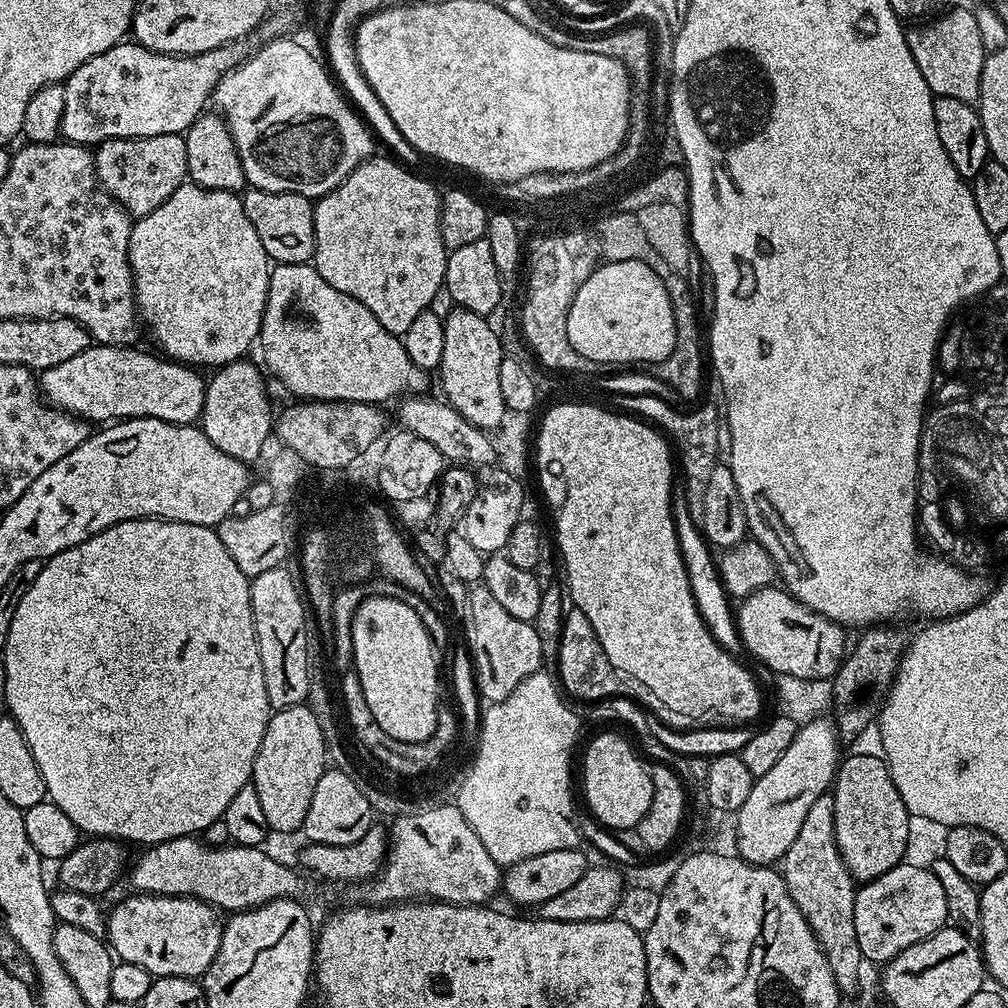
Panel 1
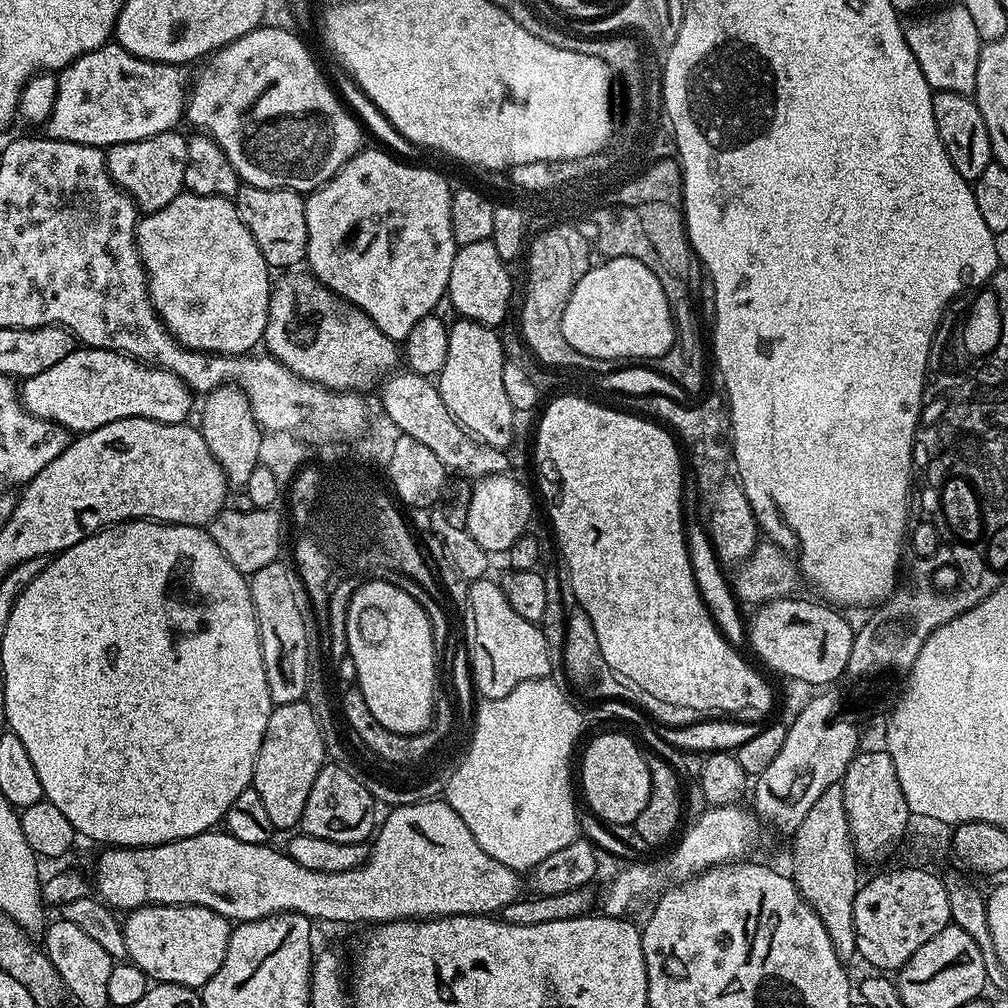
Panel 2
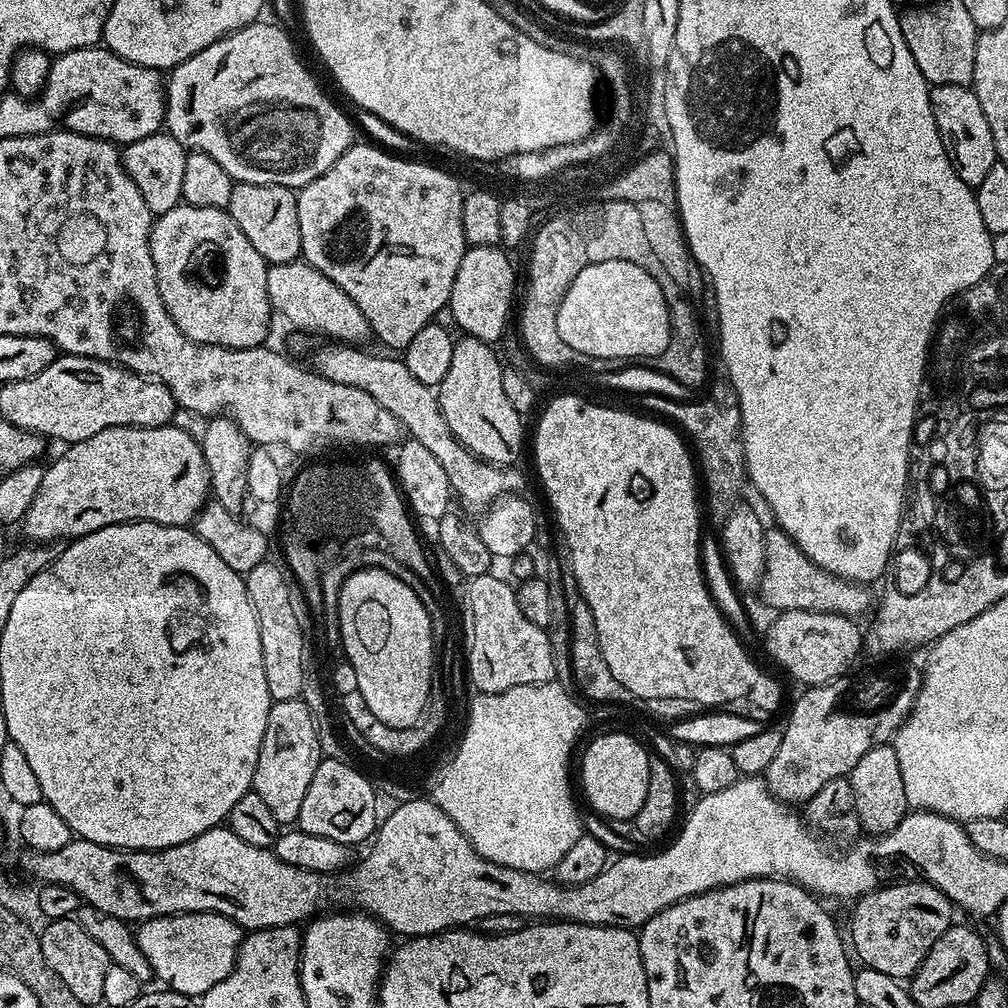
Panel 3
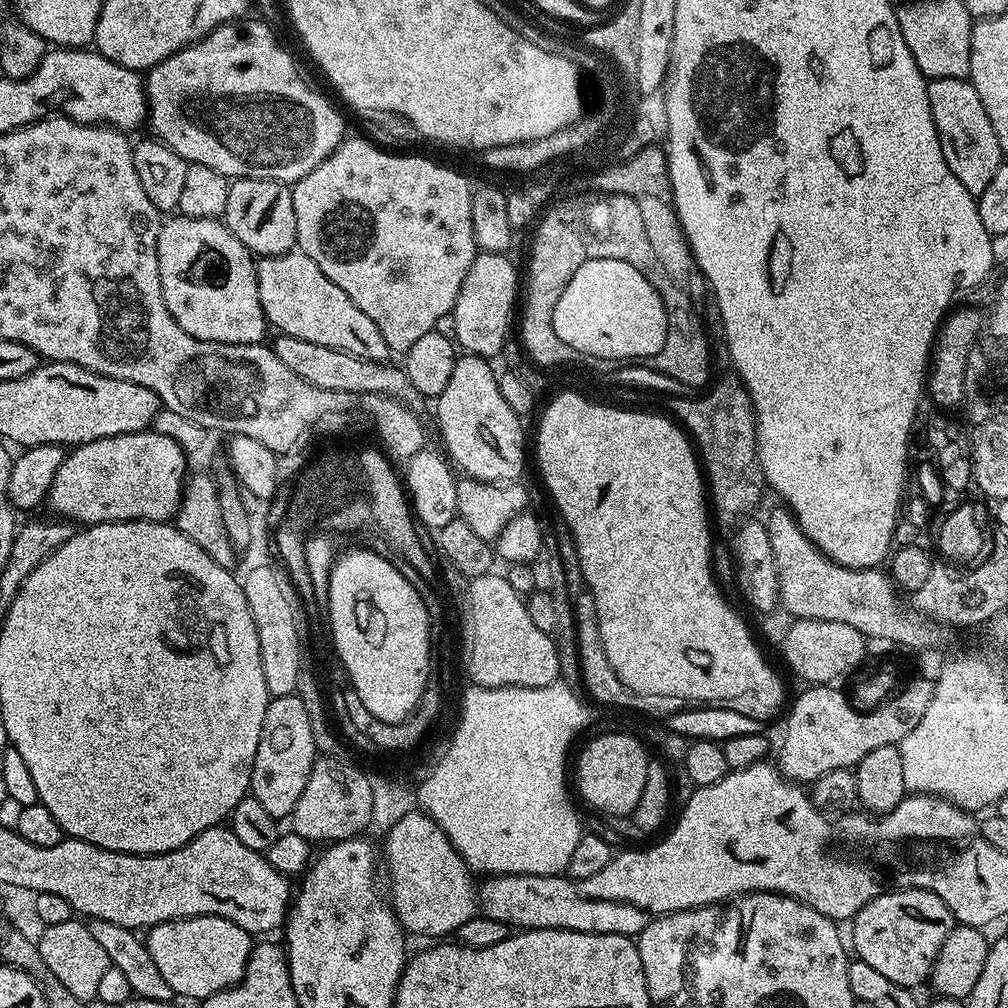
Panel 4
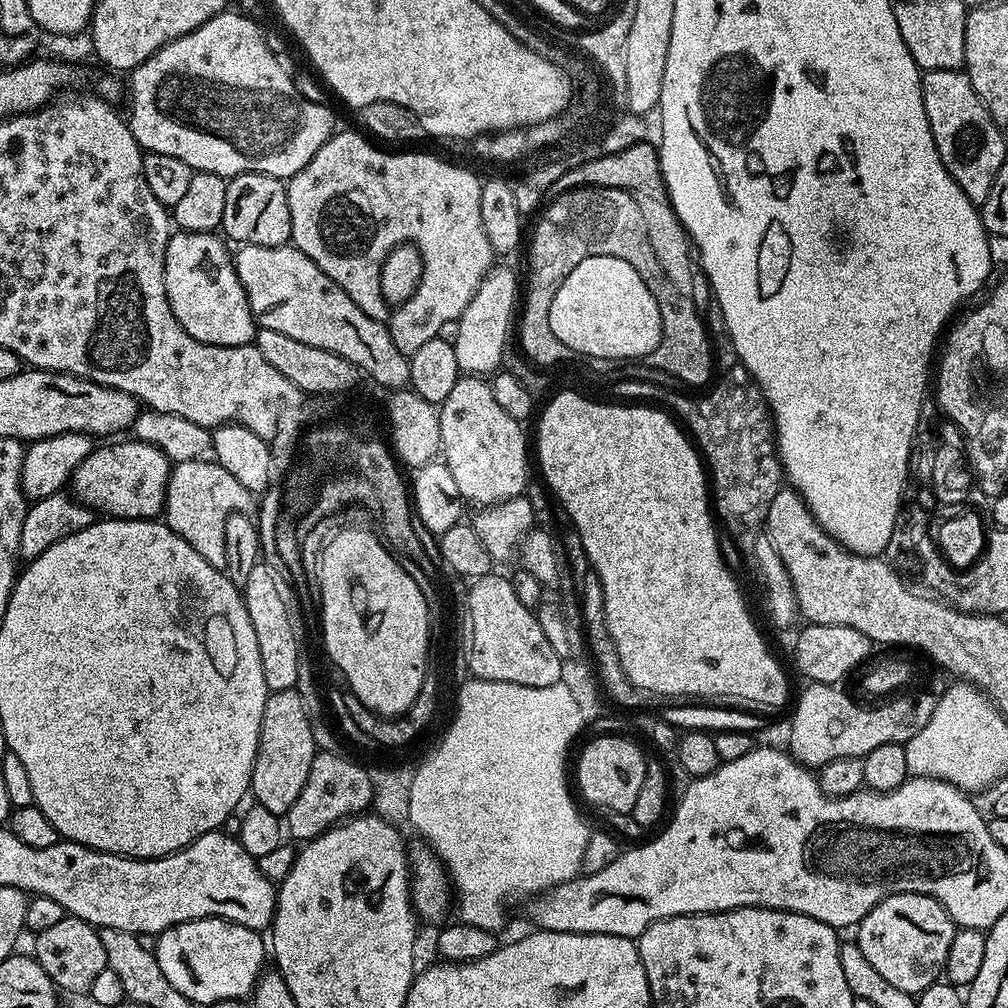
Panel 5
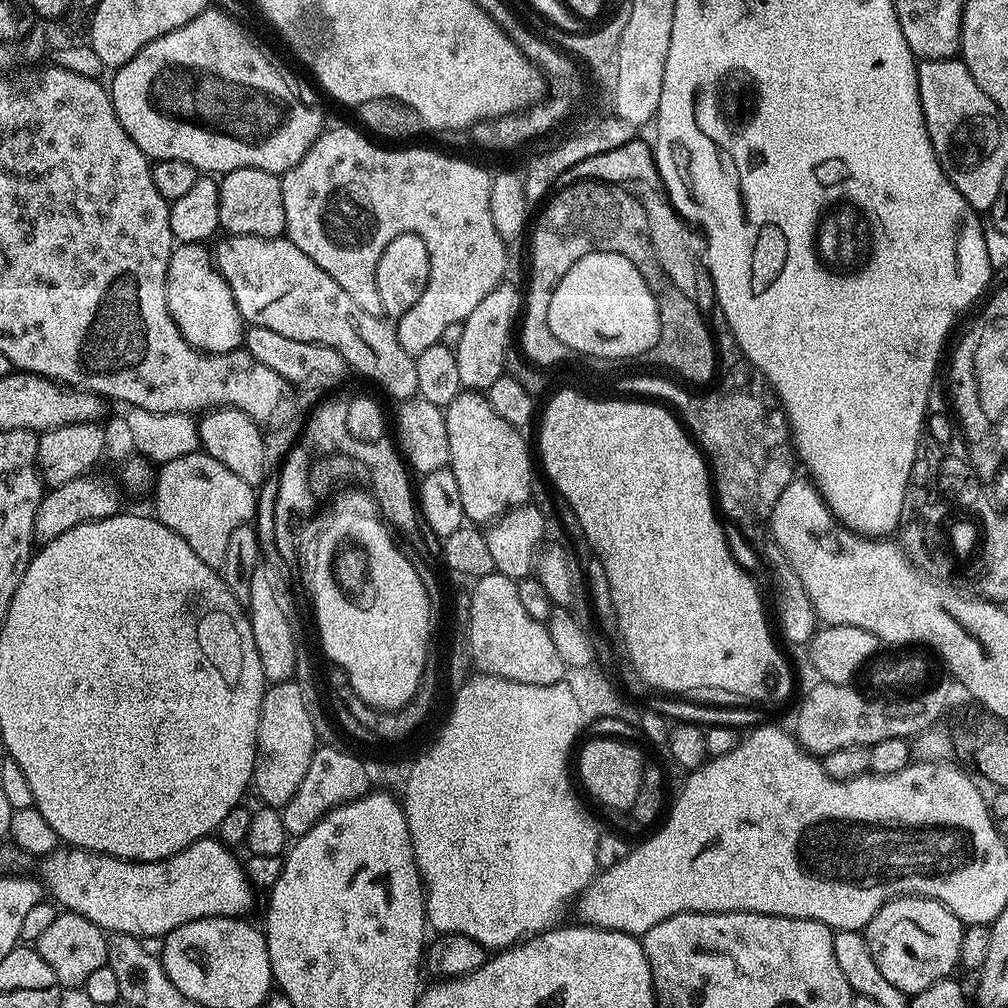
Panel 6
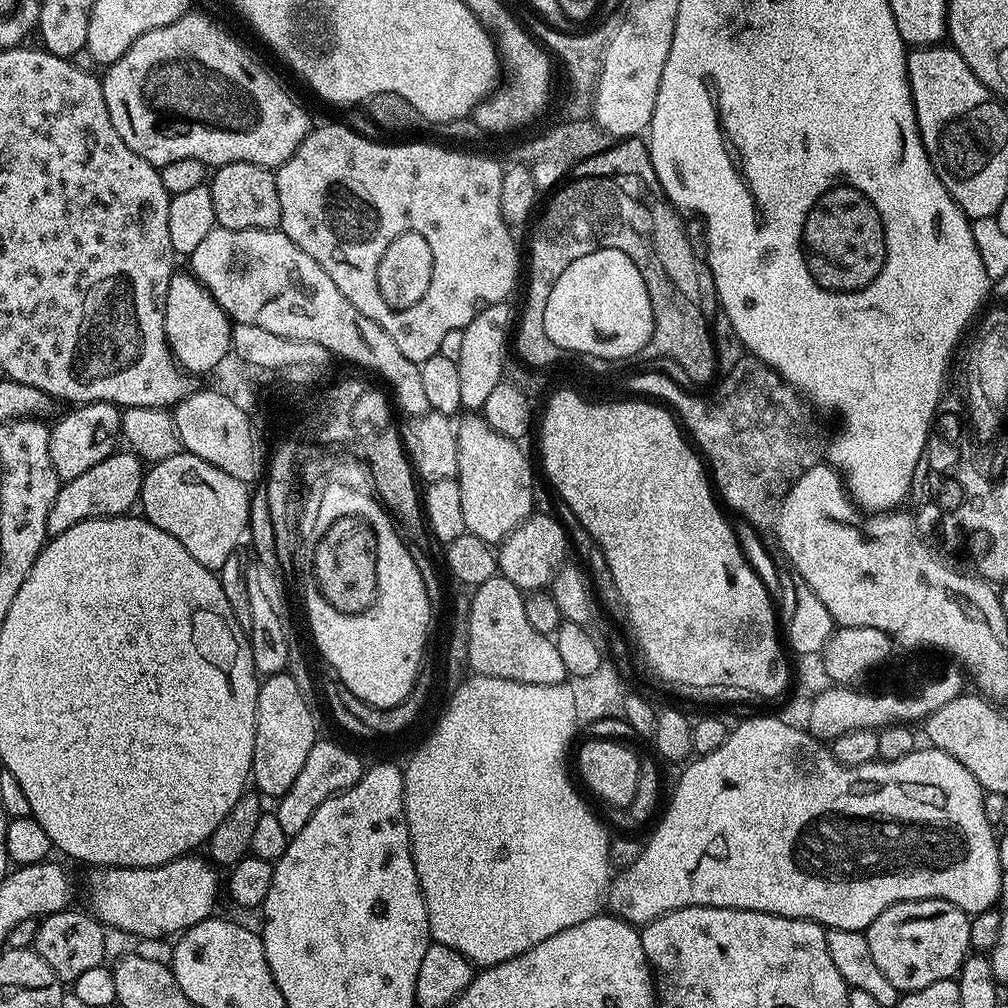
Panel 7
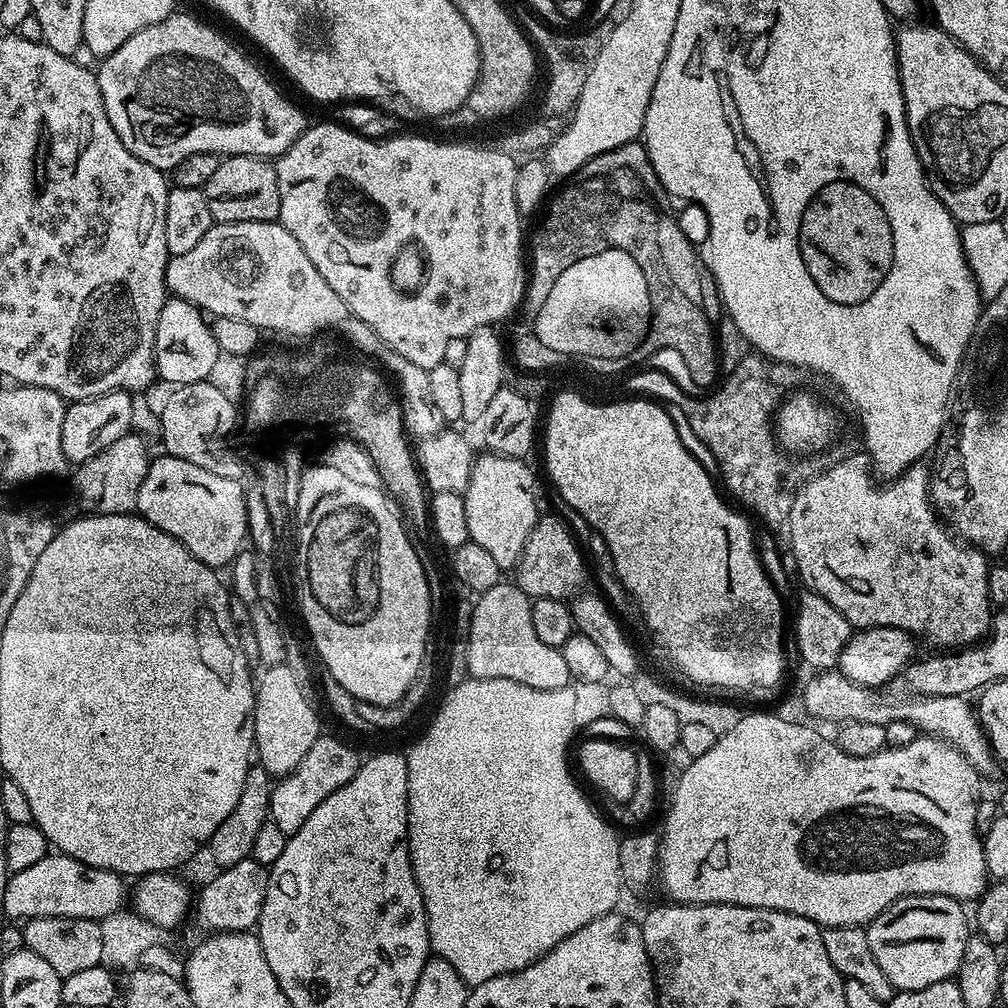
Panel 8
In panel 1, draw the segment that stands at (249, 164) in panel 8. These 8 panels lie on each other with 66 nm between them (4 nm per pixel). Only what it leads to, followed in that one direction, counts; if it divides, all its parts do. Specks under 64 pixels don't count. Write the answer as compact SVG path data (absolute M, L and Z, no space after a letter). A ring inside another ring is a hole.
M252 188L243 193L242 199L246 218L250 218L250 226L254 226L269 261L276 264L306 264L315 257L314 204L309 197L297 192L267 192Z

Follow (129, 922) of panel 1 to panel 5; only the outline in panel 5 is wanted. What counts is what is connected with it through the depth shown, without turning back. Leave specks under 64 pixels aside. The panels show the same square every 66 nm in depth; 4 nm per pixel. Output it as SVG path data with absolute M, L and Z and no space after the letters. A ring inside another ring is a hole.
M207 916L175 924L155 937L154 953L162 973L193 1005L219 1006L224 1000L242 1000L252 994L265 971L266 940L259 931L234 920Z

